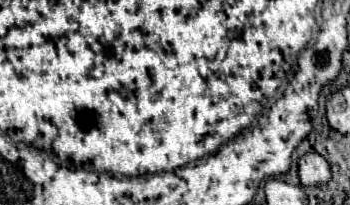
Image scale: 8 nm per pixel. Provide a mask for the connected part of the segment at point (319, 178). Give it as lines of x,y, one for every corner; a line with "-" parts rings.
305,153
299,159
299,179
301,185
321,185
331,179
329,163
319,153

